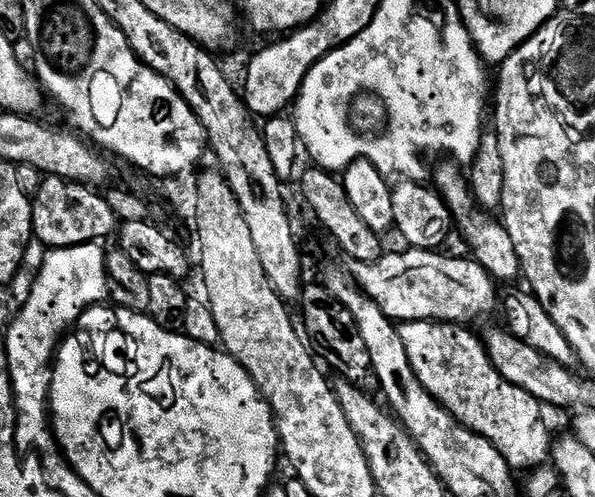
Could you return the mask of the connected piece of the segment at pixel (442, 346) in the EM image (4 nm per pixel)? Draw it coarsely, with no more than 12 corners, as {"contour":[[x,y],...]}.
{"contour":[[399,324],[422,385],[509,467],[549,462],[545,408],[464,325]]}

